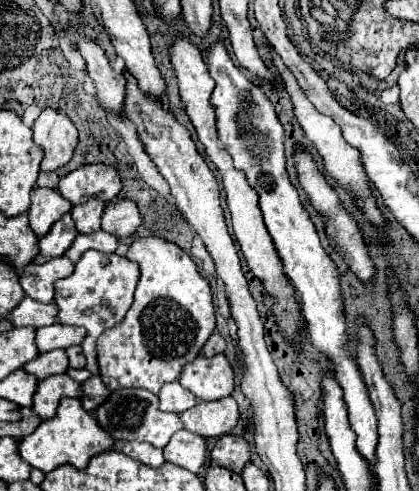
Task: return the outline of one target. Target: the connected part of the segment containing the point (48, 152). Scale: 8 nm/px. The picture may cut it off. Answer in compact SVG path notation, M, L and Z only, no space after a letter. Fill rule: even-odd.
M44 109L34 121L34 143L42 147L42 171L54 171L72 159L78 143L78 131L68 115L56 109Z

